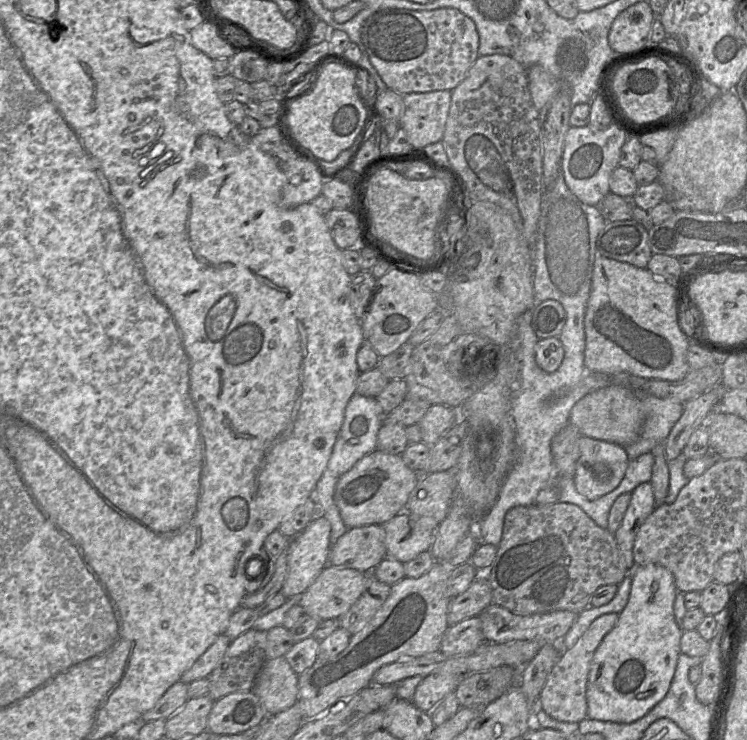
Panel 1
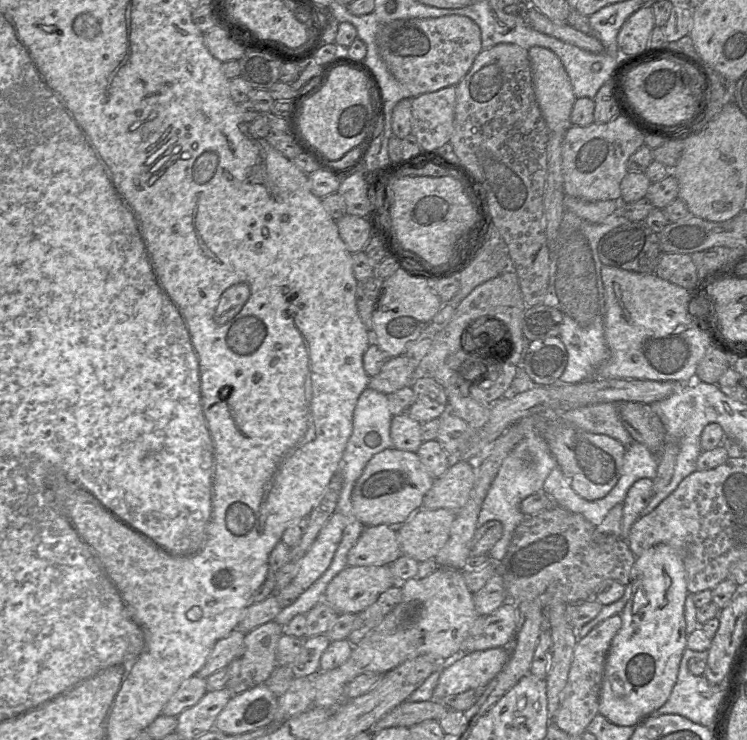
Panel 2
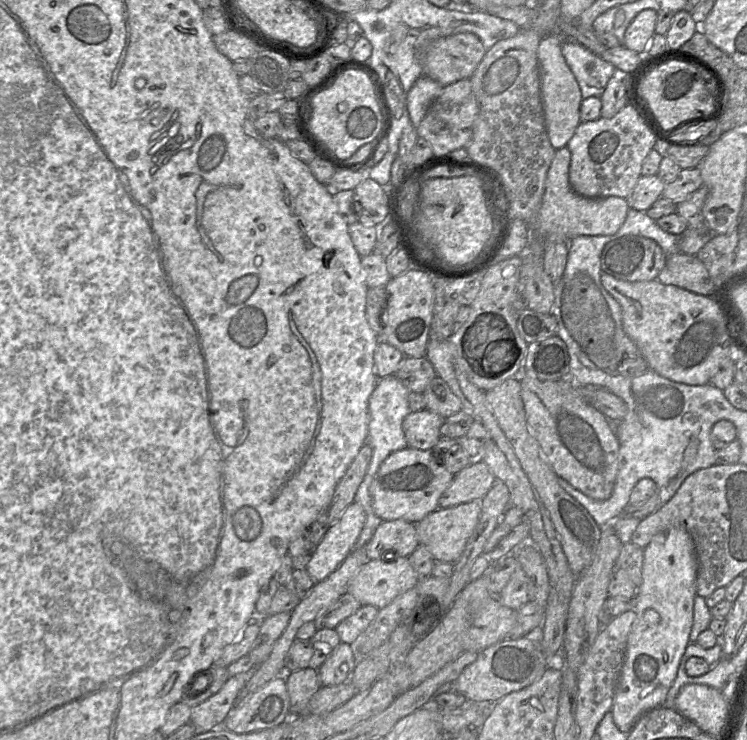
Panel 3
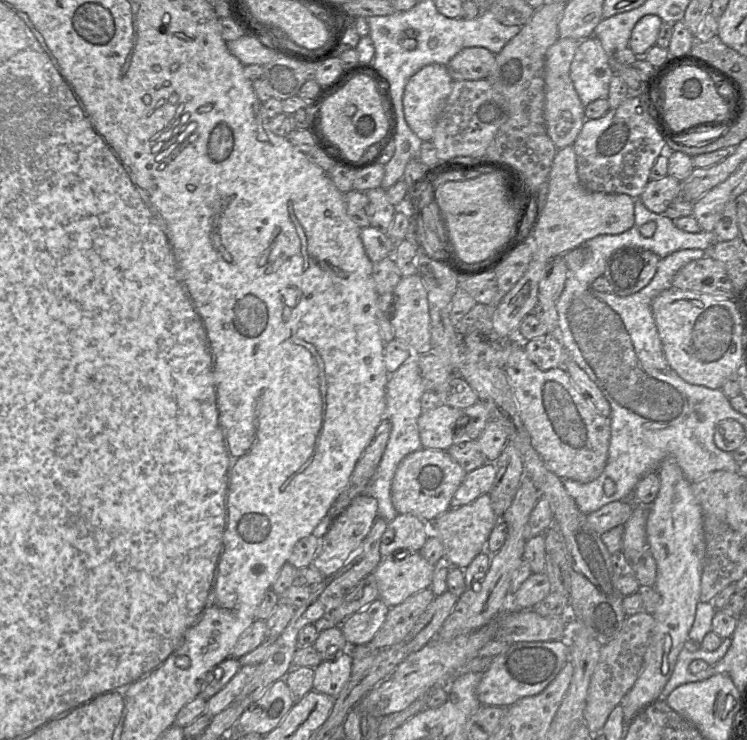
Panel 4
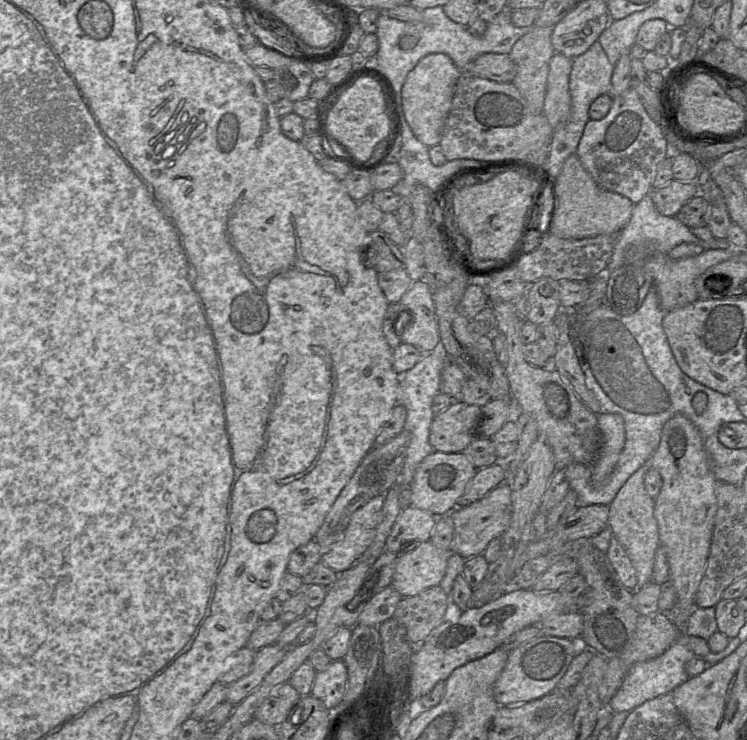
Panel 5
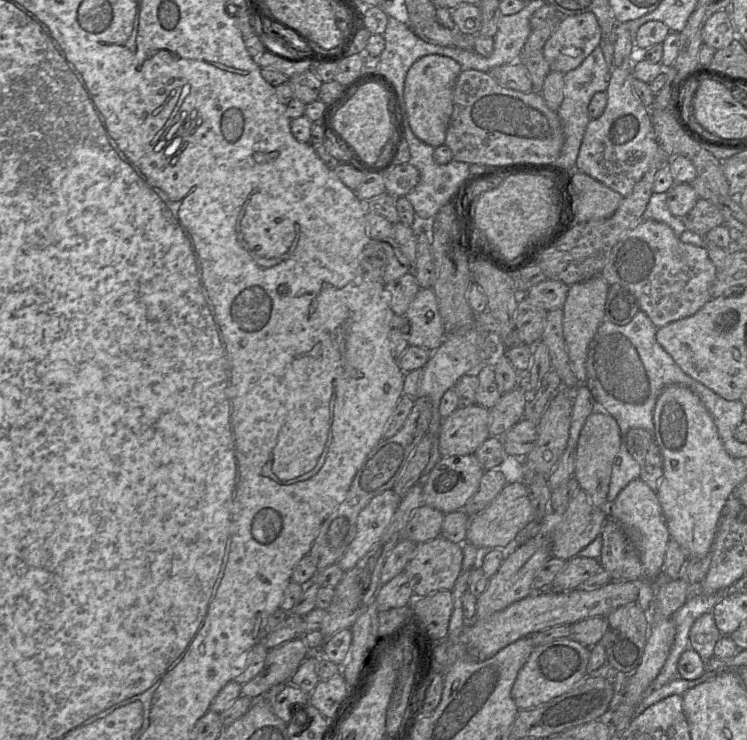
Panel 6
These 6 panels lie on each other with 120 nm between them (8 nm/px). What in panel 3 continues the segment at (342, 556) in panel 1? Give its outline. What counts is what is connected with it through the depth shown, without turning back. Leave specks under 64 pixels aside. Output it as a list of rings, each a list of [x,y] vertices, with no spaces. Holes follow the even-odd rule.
[[[402,519],[383,521],[365,545],[368,558],[391,562],[395,558],[386,559],[391,551],[397,558],[411,555],[420,545],[415,524]]]

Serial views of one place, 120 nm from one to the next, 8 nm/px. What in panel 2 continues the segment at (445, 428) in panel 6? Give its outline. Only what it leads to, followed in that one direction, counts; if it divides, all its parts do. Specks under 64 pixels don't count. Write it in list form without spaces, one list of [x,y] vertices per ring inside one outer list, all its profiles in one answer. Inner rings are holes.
[[[407,413],[393,416],[390,426],[393,448],[416,453],[423,443],[421,426],[420,422]]]

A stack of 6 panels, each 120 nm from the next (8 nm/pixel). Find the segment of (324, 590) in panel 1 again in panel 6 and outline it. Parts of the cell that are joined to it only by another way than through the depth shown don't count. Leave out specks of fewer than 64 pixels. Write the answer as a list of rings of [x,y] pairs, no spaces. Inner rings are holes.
[[[442,536],[418,543],[414,557],[404,569],[412,580],[414,597],[425,597],[439,590],[452,591],[462,562],[462,544]]]

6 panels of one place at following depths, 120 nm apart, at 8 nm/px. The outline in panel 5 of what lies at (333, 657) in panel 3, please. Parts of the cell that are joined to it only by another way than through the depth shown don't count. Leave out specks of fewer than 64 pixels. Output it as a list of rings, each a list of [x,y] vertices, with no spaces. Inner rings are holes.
[[[334,660],[322,672],[316,672],[310,695],[319,700],[327,709],[337,707],[347,687],[347,668],[343,660]]]

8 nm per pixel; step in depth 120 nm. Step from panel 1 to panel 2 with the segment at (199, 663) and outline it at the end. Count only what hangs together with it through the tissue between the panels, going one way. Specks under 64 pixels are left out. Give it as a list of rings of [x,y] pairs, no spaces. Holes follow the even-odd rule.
[[[234,630],[215,644],[205,665],[195,674],[206,679],[216,671],[227,665],[241,654],[244,646],[245,634],[240,630]]]

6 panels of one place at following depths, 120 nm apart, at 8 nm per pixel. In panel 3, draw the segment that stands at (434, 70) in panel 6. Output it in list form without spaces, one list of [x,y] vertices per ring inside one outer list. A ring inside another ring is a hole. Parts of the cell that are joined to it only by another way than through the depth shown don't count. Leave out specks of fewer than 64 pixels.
[[[425,74],[414,82],[407,95],[407,109],[415,128],[419,126],[431,104],[442,93],[443,87]]]

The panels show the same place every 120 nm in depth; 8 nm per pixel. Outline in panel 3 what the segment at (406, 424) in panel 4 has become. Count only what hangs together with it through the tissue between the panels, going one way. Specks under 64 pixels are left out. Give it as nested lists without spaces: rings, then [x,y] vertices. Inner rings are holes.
[[[389,375],[384,378],[379,378],[375,389],[369,398],[368,410],[369,410],[369,425],[368,436],[366,444],[368,444],[372,450],[372,459],[367,469],[363,482],[360,484],[354,502],[359,503],[365,513],[366,521],[364,527],[360,533],[355,548],[365,547],[369,542],[378,526],[383,522],[373,510],[372,497],[370,495],[371,483],[380,467],[382,462],[393,452],[408,448],[408,443],[403,432],[402,423],[404,418],[411,412],[408,405],[409,389],[403,384],[403,382],[395,375]]]

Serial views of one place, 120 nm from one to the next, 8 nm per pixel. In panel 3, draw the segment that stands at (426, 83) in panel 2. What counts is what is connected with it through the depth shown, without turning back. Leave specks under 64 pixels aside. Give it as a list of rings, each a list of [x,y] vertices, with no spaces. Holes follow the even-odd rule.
[[[470,32],[439,38],[427,48],[424,74],[442,86],[469,79],[486,51],[479,37]]]

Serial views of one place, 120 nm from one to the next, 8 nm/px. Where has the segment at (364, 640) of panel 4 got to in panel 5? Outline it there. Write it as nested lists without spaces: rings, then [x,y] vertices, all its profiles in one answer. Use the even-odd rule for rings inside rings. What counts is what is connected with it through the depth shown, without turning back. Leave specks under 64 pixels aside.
[[[389,585],[376,593],[360,613],[357,625],[378,627],[385,620],[393,617],[402,595]]]

